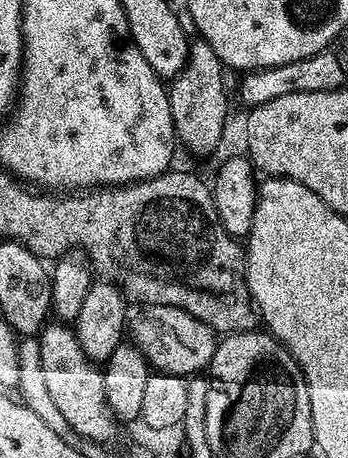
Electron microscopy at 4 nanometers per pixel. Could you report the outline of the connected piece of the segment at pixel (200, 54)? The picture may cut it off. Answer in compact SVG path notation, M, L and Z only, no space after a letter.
M195 39L189 50L189 58L181 74L174 77L168 88L170 97L170 109L174 119L174 134L179 145L182 144L194 156L210 156L218 148L222 135L226 132L226 70L224 65L216 57L216 52L206 40Z

